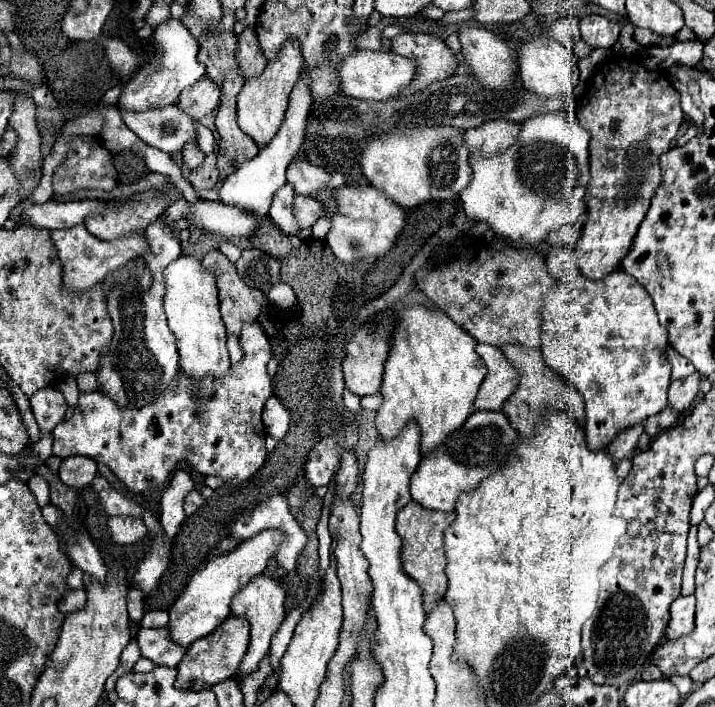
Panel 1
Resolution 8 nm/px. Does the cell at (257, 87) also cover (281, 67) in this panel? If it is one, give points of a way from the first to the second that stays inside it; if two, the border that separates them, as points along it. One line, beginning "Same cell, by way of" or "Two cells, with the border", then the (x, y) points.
Same cell, by way of (268, 74)

